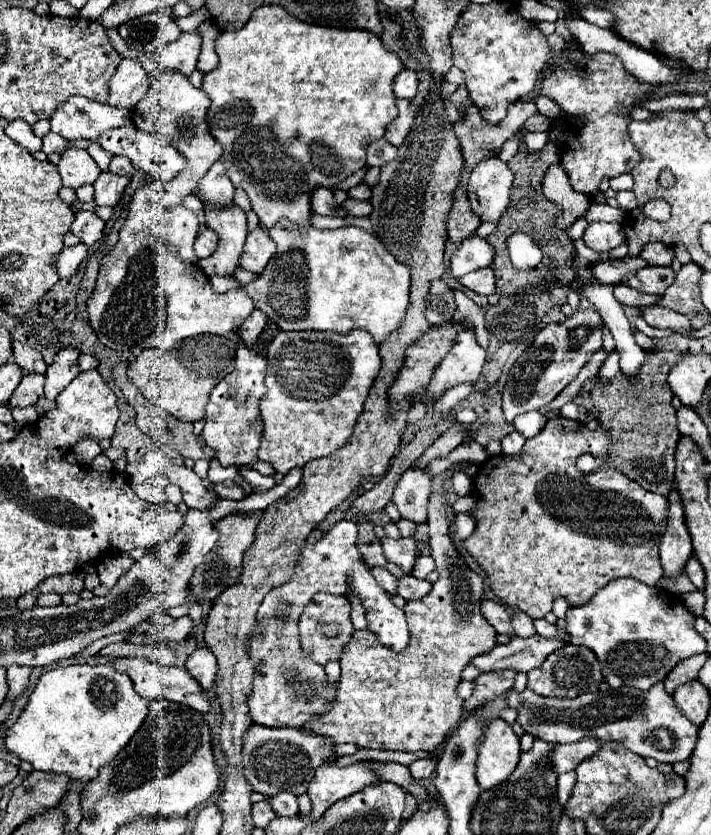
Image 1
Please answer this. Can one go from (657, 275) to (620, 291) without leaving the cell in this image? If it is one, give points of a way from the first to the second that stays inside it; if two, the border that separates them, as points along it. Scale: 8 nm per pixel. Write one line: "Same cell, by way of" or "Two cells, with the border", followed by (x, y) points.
Two cells, with the border (624, 283), (628, 286), (631, 286), (632, 288), (635, 288), (638, 292), (645, 292), (647, 295), (654, 295), (660, 297)

